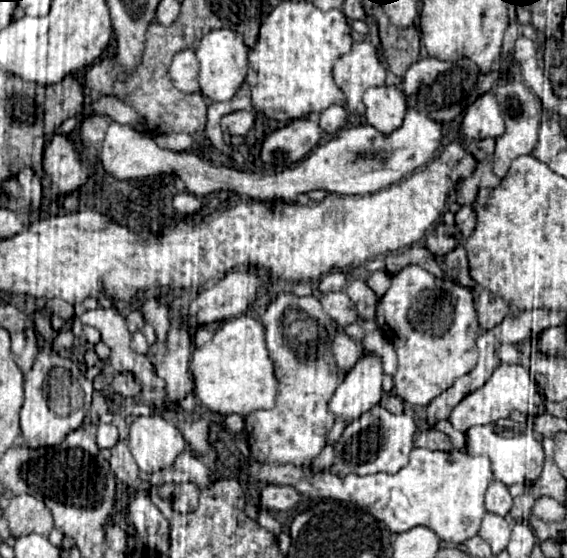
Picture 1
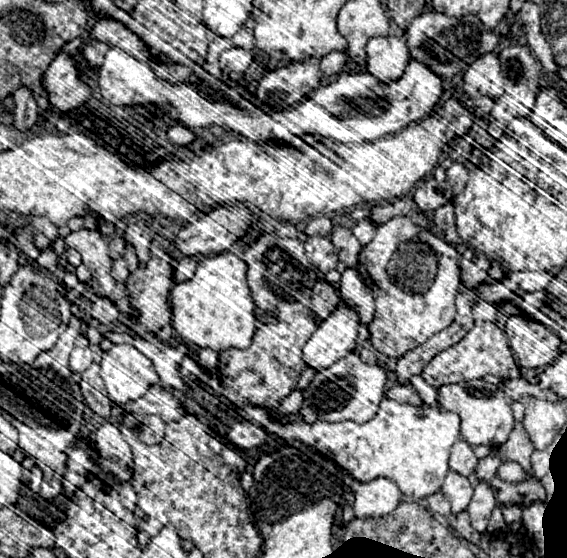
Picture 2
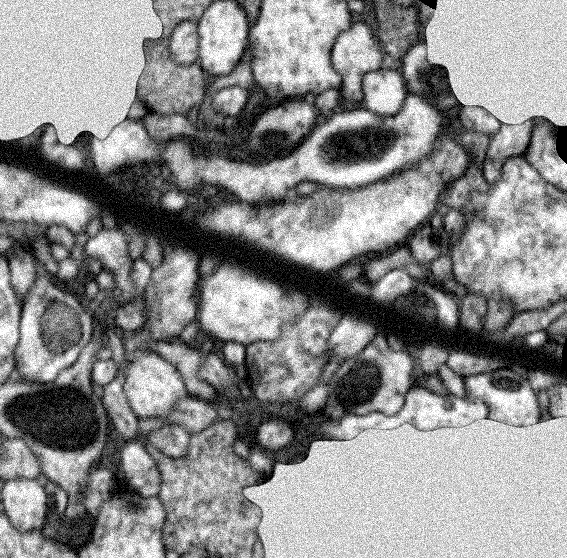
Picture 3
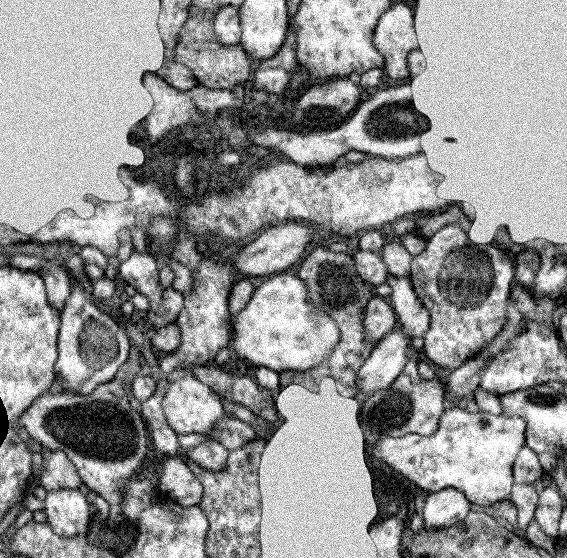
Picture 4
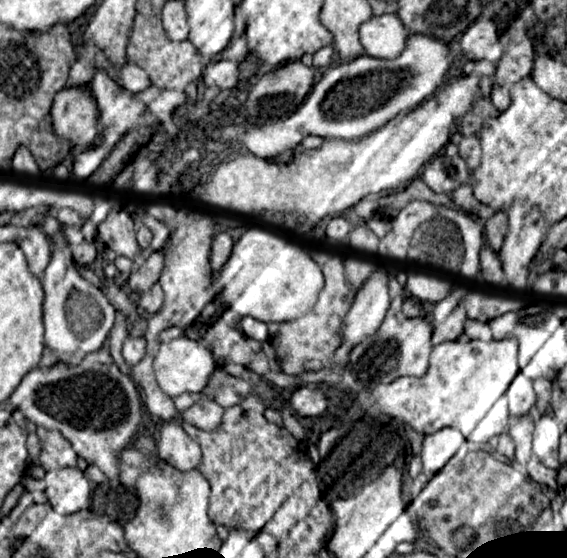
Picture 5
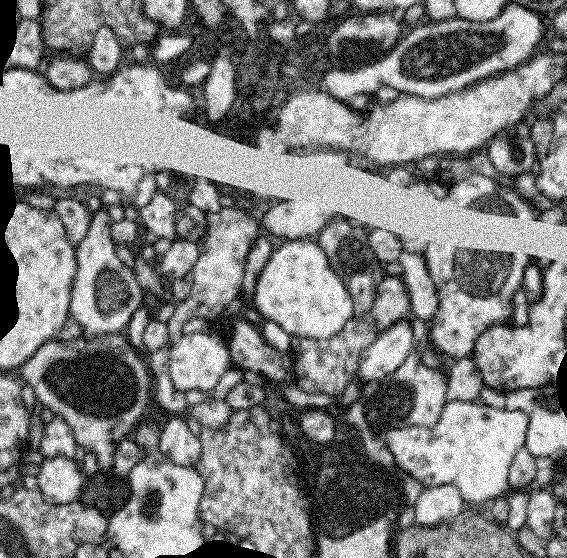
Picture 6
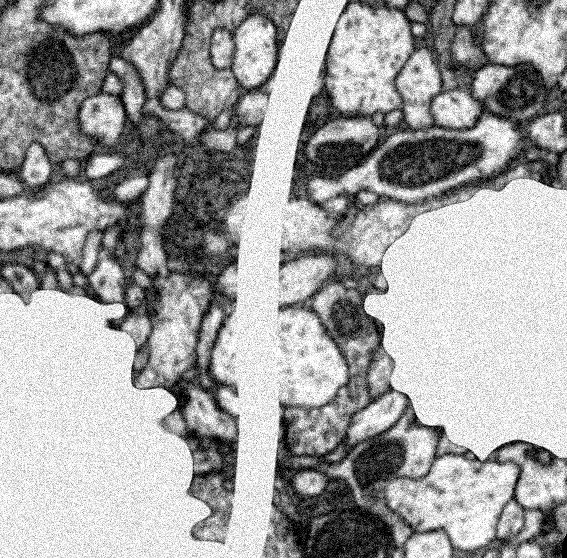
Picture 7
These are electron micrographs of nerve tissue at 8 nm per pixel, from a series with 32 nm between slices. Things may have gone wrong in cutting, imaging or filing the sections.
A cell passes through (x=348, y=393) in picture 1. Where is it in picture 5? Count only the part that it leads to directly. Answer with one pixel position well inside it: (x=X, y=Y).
(x=371, y=305)

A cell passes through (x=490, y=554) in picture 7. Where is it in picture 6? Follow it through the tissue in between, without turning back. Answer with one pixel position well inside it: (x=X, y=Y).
(x=501, y=507)

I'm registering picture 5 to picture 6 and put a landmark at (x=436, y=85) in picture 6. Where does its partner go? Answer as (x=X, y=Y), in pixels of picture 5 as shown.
(x=358, y=126)

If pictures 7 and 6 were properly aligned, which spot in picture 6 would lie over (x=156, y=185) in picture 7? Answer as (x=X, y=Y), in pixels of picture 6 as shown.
(x=218, y=71)

